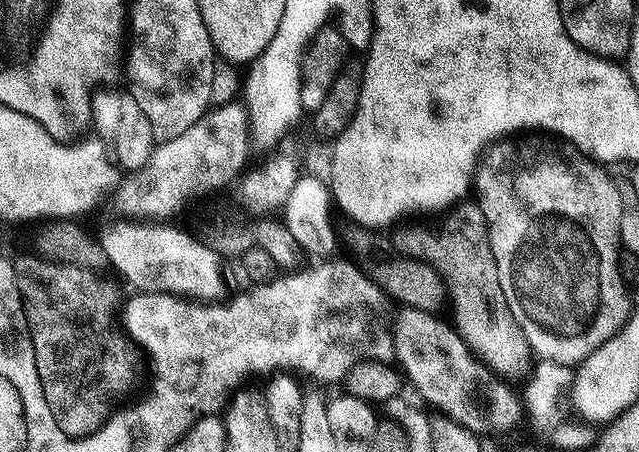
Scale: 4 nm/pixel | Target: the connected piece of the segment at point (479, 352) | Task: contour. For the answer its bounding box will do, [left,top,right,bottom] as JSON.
[394,200,533,379]

